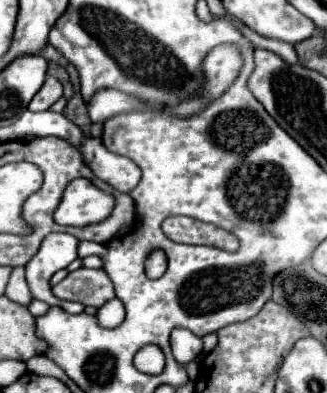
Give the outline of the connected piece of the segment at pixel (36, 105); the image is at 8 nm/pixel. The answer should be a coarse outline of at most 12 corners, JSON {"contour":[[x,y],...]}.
{"contour":[[47,76],[29,110],[49,110],[63,94],[57,78]]}

